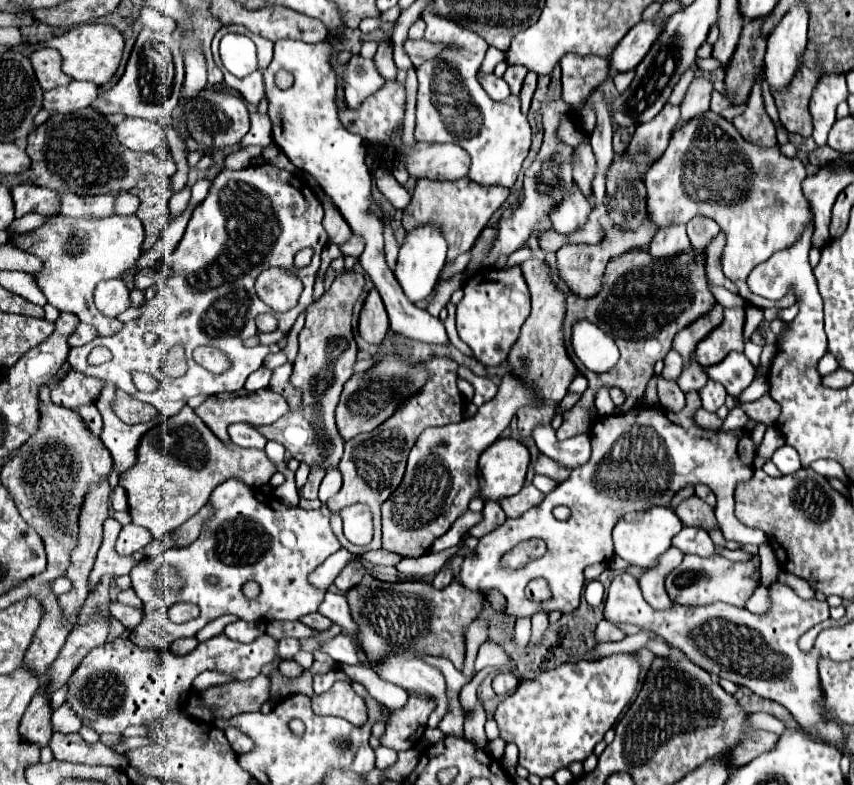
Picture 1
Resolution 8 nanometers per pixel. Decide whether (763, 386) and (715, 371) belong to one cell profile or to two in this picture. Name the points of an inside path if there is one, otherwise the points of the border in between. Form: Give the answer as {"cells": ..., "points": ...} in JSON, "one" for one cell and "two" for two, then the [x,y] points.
{"cells":"two","points":[[739,401],[741,393],[745,389],[747,389],[749,385],[752,384],[756,376],[758,376],[759,374]]}

